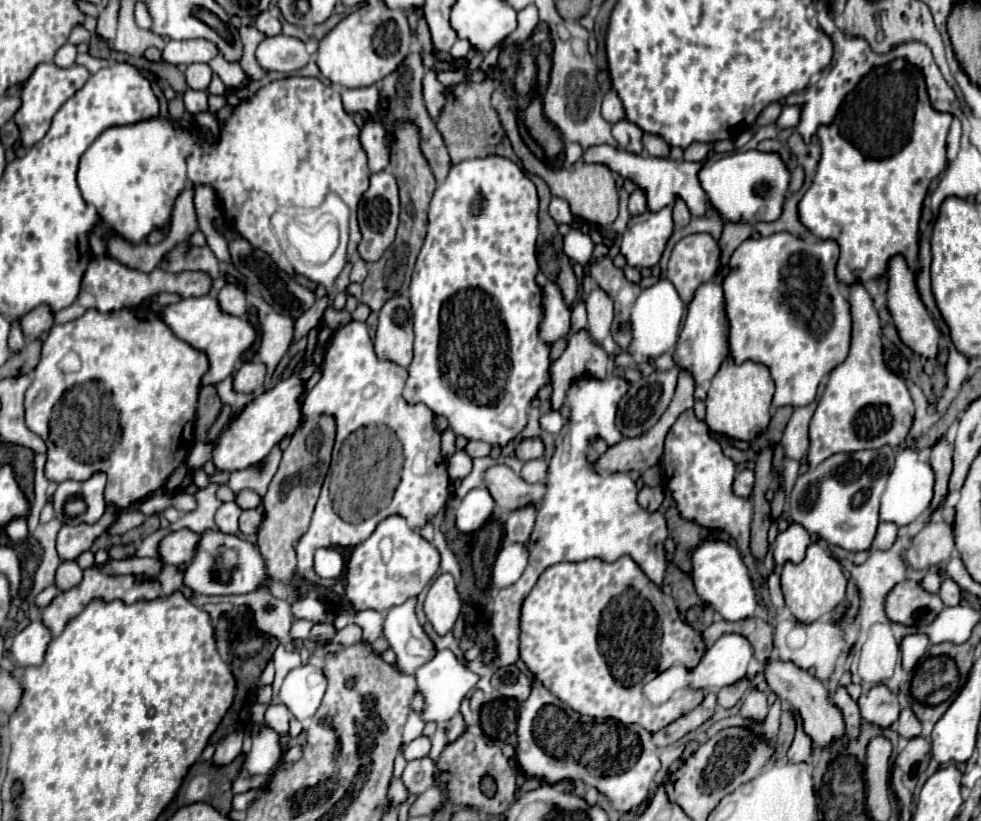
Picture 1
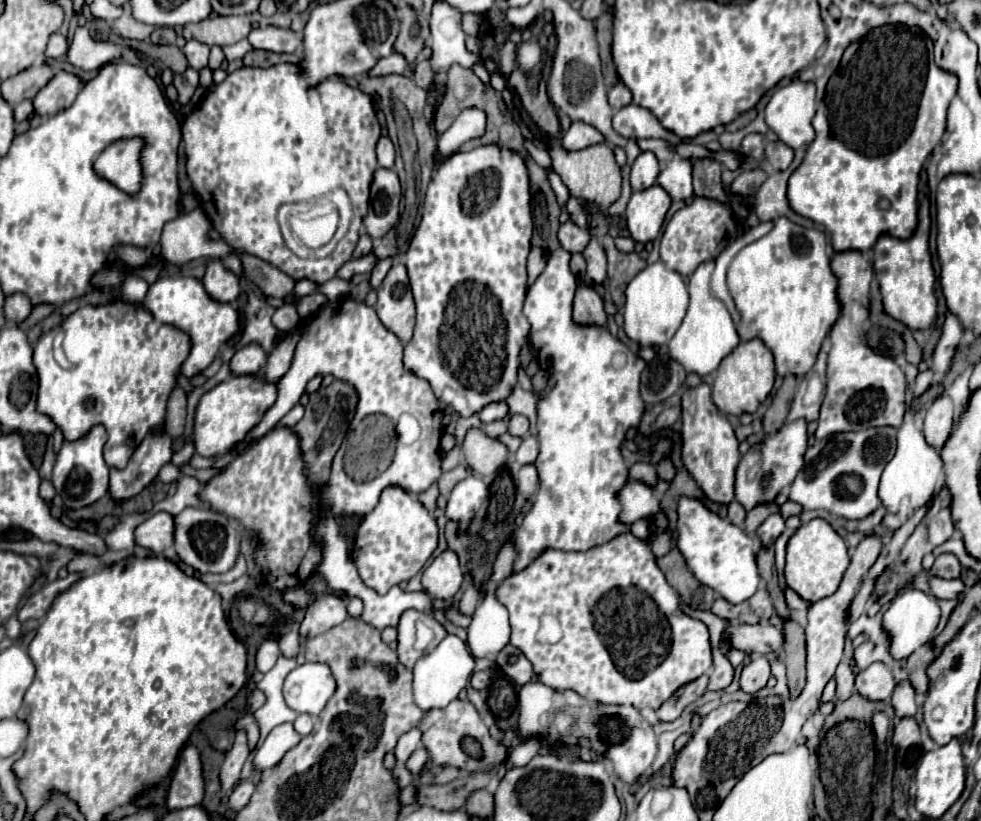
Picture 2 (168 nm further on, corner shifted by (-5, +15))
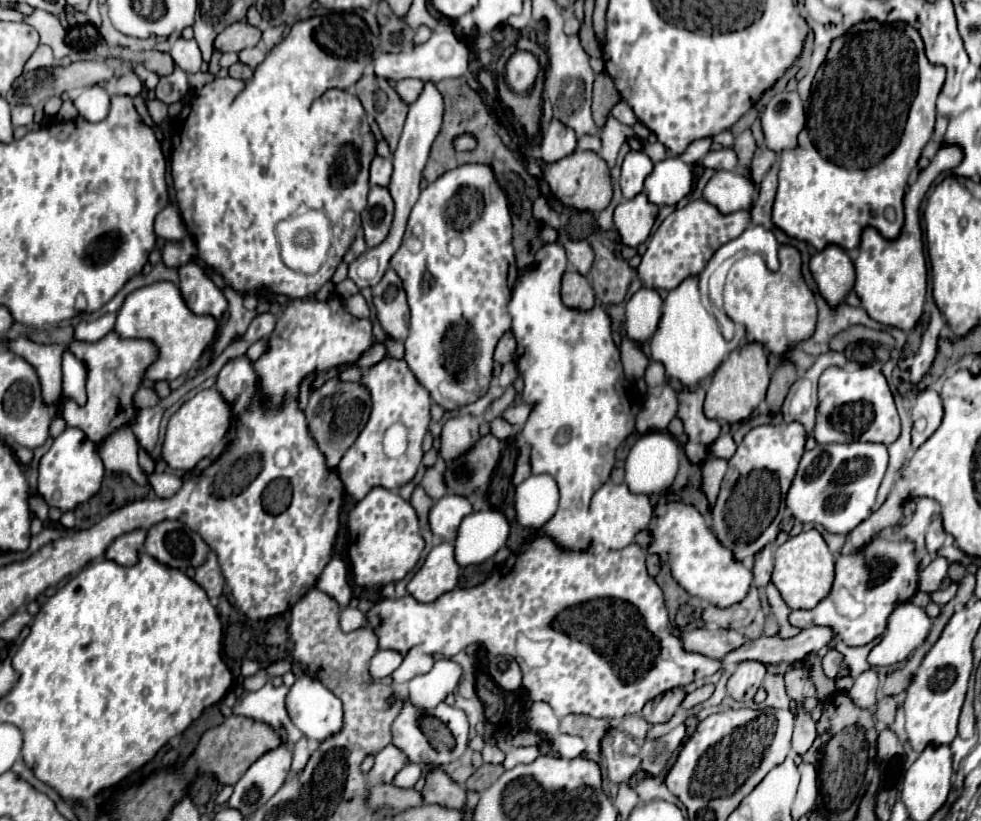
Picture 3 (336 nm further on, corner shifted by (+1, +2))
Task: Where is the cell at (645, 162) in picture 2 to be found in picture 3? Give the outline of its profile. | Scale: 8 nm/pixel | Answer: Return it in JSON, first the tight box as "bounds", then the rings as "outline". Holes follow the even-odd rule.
{"bounds":[621,151,653,199],"outline":[[[629,151],[621,165],[621,191],[625,199],[633,199],[643,191],[645,177],[653,171],[651,159],[643,151]]]}

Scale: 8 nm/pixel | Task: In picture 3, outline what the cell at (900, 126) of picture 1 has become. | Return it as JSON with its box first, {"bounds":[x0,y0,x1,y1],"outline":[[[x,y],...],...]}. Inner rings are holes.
{"bounds":[773,21,945,251],"outline":[[[861,21],[847,35],[837,37],[815,75],[807,123],[799,133],[797,147],[779,153],[779,189],[773,205],[773,223],[789,237],[811,243],[817,251],[829,243],[855,249],[865,227],[875,227],[887,239],[897,237],[903,225],[907,177],[917,167],[921,151],[933,133],[935,101],[943,81],[945,67],[927,61],[921,35],[903,21]]]}

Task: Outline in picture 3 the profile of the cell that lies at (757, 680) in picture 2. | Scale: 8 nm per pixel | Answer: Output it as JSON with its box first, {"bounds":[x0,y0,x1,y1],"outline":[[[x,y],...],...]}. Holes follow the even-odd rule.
{"bounds":[727,661,765,701],"outline":[[[743,661],[727,681],[727,693],[735,701],[751,701],[765,677],[765,665],[759,661]]]}

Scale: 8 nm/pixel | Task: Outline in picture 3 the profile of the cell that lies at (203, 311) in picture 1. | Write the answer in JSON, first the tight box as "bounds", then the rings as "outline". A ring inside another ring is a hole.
{"bounds":[115,281,215,381],"outline":[[[157,281],[131,291],[125,297],[115,321],[115,333],[119,337],[149,339],[157,347],[157,361],[153,361],[153,365],[145,369],[145,379],[151,381],[171,381],[187,373],[203,355],[203,351],[213,343],[215,331],[215,319],[209,315],[199,317],[189,311],[185,301],[181,299],[177,285],[173,285],[171,281]]]}

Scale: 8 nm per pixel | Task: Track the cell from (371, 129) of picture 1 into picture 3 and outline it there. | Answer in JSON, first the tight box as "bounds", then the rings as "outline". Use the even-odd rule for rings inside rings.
{"bounds":[371,157,393,187],"outline":[[[375,157],[371,163],[371,185],[387,187],[389,179],[391,179],[391,171],[393,171],[393,165],[389,159]]]}

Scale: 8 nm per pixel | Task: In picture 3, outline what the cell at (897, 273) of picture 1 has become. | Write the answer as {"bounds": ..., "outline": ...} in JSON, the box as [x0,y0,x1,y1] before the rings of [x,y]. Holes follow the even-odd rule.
{"bounds":[855,145,963,331],"outline":[[[941,145],[929,165],[919,171],[917,181],[907,187],[903,205],[905,205],[905,223],[895,239],[885,239],[877,229],[865,227],[859,243],[859,257],[855,259],[855,293],[861,299],[861,307],[867,315],[883,325],[899,327],[903,331],[911,331],[923,313],[923,301],[927,291],[927,267],[923,255],[921,241],[921,225],[919,225],[919,205],[933,183],[933,179],[945,171],[955,169],[963,159],[963,153],[957,145]]]}

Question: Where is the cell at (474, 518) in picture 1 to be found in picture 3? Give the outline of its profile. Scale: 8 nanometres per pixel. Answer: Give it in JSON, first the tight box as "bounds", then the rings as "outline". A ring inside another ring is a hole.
{"bounds":[429,495,473,539],"outline":[[[445,495],[429,511],[429,527],[441,539],[455,539],[459,523],[473,511],[469,499],[459,495]]]}

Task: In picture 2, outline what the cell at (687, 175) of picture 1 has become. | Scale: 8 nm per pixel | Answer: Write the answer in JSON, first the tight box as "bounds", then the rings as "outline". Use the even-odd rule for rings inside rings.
{"bounds":[561,122,605,150],"outline":[[[573,122],[571,128],[567,130],[567,134],[563,134],[561,142],[563,142],[563,146],[567,150],[583,150],[587,146],[601,144],[605,140],[603,140],[603,134],[601,132],[595,132],[595,128],[591,128],[589,124]]]}

